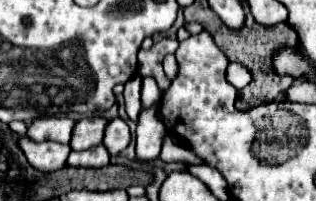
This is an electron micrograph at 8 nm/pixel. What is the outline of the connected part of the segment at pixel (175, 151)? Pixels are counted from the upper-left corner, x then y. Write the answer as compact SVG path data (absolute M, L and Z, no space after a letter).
M167 134L166 137L164 137L162 151L158 158L164 163L185 161L191 164L203 164L203 161L200 160L190 149L176 145L172 141L170 134Z

